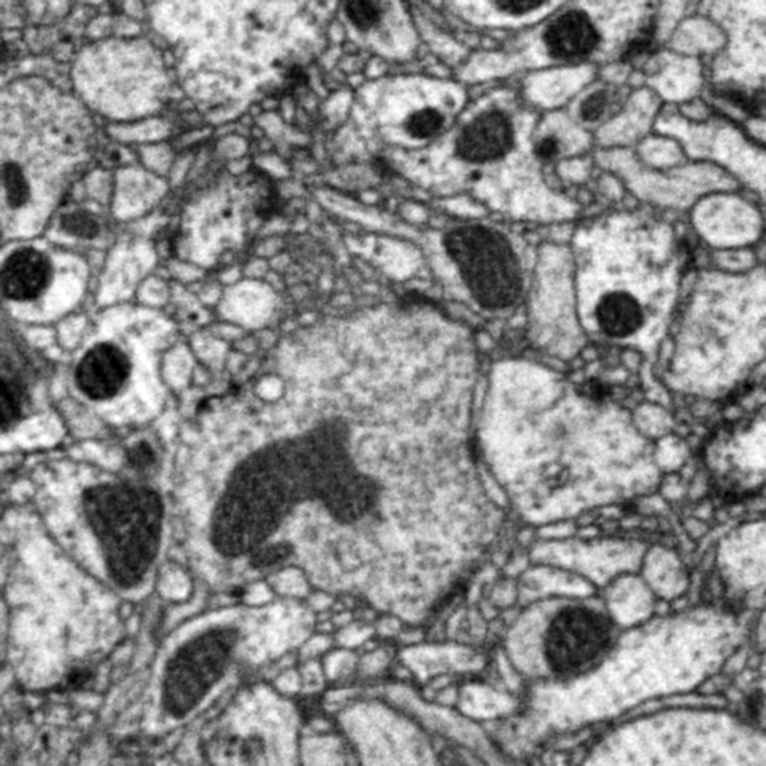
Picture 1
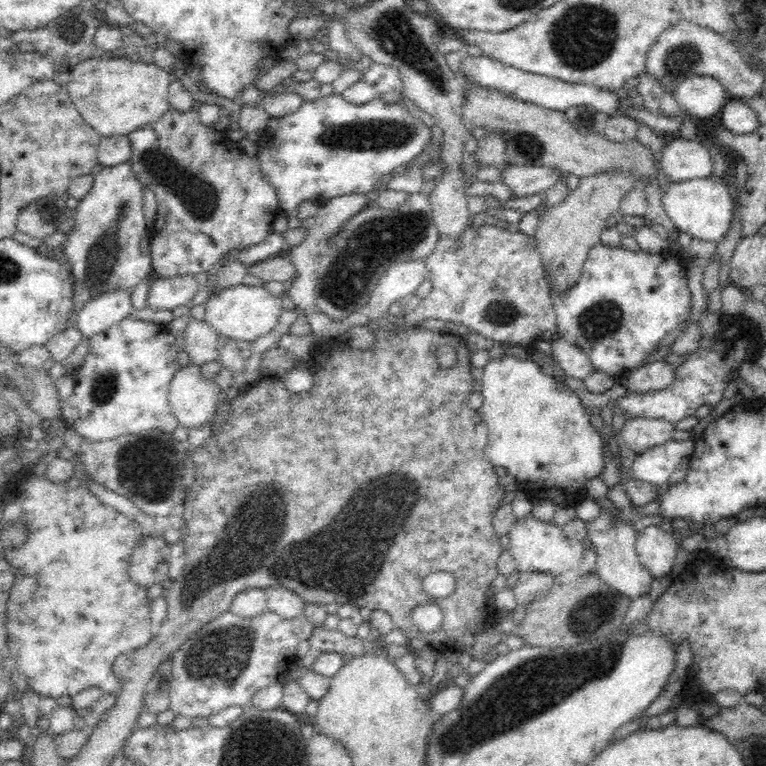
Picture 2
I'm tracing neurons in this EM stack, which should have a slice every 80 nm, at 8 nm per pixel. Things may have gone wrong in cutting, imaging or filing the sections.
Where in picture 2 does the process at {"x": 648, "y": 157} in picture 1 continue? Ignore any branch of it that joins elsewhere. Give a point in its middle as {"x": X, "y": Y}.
{"x": 684, "y": 160}

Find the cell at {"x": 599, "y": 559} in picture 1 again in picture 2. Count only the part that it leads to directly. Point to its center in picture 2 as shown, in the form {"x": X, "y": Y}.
{"x": 538, "y": 546}

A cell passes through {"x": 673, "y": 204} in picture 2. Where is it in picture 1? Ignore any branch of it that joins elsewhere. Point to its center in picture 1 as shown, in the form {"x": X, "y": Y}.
{"x": 723, "y": 220}

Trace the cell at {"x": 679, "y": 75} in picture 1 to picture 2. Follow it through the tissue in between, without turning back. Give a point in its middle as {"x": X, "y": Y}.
{"x": 702, "y": 97}

